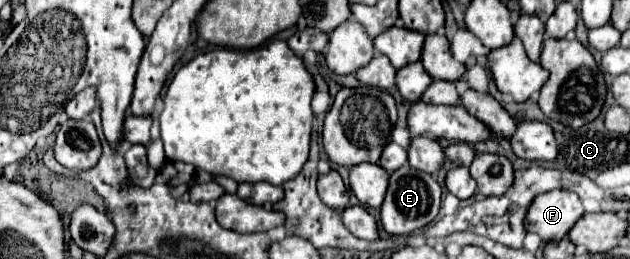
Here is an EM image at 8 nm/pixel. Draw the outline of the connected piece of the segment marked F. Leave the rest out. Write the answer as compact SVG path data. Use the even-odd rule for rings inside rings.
M554 189L534 199L528 209L526 229L540 235L542 241L560 241L568 235L578 219L584 217L582 201L576 193L566 189Z

